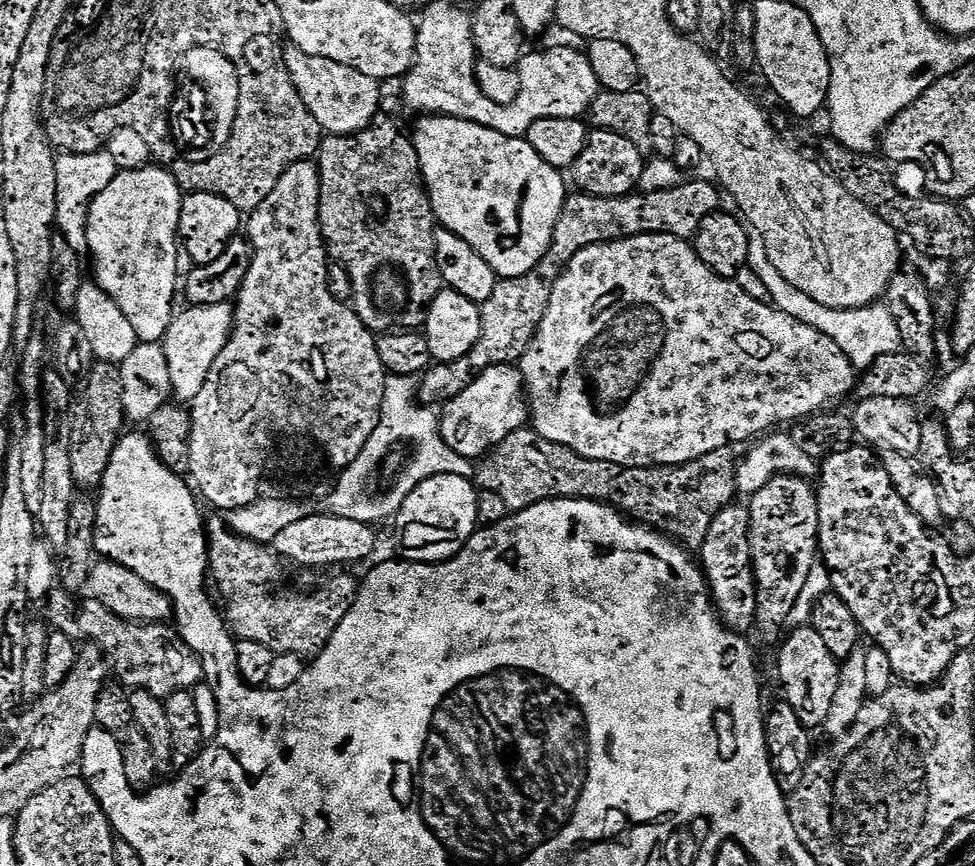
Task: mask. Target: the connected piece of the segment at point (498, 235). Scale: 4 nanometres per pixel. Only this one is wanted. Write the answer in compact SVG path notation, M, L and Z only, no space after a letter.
M424 114L424 115L421 115L419 119L417 120L420 120L420 121L417 122L416 133L414 133L412 136L412 144L414 147L416 147L416 156L414 152L414 160L415 160L415 163L418 165L418 172L419 172L419 175L422 177L423 187L426 189L426 200L427 200L427 203L430 205L430 208L432 204L433 214L436 215L437 218L440 219L442 223L444 223L441 225L443 225L443 227L447 229L447 231L452 232L453 234L456 235L456 237L458 237L459 240L461 240L462 242L466 242L468 245L470 245L470 247L473 250L475 250L476 253L480 255L482 259L486 261L486 263L492 268L492 271L496 273L497 277L500 277L503 279L521 279L526 277L525 275L527 274L527 272L530 271L531 268L534 267L535 264L539 262L540 259L543 258L544 251L547 250L548 244L550 248L550 241L553 239L553 236L554 236L554 221L556 217L560 215L560 207L563 206L566 199L566 191L564 192L563 186L560 185L559 178L556 177L556 176L559 176L557 169L550 167L549 164L547 164L546 161L544 161L544 159L542 159L538 155L538 153L536 153L535 150L532 149L530 145L528 145L527 139L521 138L519 136L507 136L504 133L496 132L494 129L488 129L486 126L476 125L472 121L466 121L466 120L463 120L462 118L452 117L452 116Z

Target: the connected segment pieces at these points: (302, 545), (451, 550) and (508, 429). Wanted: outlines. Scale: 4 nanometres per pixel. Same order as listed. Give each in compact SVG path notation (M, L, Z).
M316 515L286 526L271 539L270 544L275 555L285 561L293 560L304 568L328 568L331 564L356 564L366 559L376 548L376 536L372 531L369 525L354 522L350 518Z
M455 474L427 476L413 488L416 489L409 496L405 495L401 499L394 513L394 519L391 521L391 524L393 523L392 541L389 542L388 548L392 552L389 553L395 559L407 560L413 564L439 564L440 561L455 556L467 540L478 531L478 523L476 524L477 489L468 476L455 476Z
M493 364L484 369L473 378L465 388L457 393L455 397L449 399L443 405L440 417L440 438L450 450L454 450L459 456L464 456L470 462L476 462L481 459L489 450L501 444L502 441L512 432L517 431L516 424L516 384L518 388L518 376L511 367L505 364Z

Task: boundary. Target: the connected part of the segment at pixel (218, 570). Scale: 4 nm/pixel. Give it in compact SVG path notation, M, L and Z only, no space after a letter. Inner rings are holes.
M228 530L221 531L214 533L212 545L207 545L206 568L211 583L213 580L224 595L224 623L232 626L237 620L244 628L260 628L260 644L274 653L308 658L319 652L348 613L350 594L357 591L357 581L344 576L317 592L272 592L272 584L280 580L281 561L263 543L244 539Z

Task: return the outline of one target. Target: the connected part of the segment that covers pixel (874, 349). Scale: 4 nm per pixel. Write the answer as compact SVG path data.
M765 271L764 284L768 287L771 303L785 316L806 324L831 342L848 358L864 364L871 365L876 357L885 353L889 334L892 334L887 324L887 315L877 312L874 306L861 306L858 308L826 308L816 304L797 288L790 286L776 272Z

